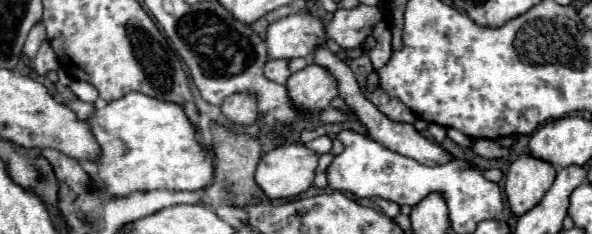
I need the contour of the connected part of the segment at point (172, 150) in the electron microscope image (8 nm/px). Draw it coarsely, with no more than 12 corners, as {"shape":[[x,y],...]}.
{"shape":[[182,105],[96,109],[104,195],[204,189],[216,157]]}

